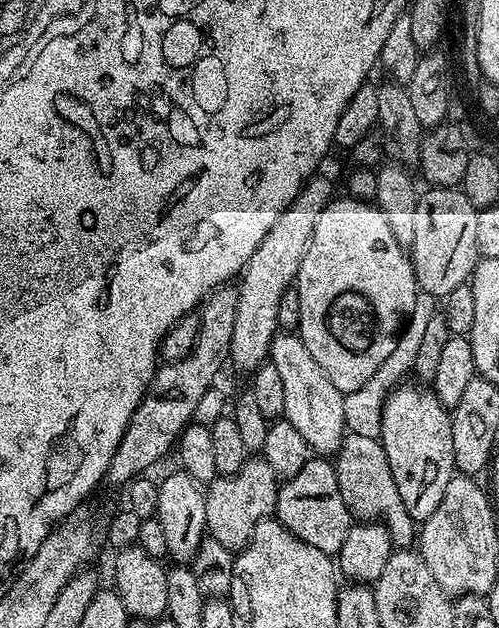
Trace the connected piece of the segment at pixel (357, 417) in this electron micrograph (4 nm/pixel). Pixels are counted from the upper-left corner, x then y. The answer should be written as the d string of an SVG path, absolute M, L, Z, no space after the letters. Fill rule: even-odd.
M418 291L415 307L402 327L402 333L397 339L395 350L387 356L387 361L383 362L382 366L379 366L375 374L359 390L348 392L344 395L344 422L349 432L368 437L380 437L386 398L389 397L394 388L404 381L405 377L403 376L405 374L407 376L412 371L424 335L427 334L427 325L434 316L438 315L439 308L437 308L437 304L439 304L438 297L433 296L430 292Z

